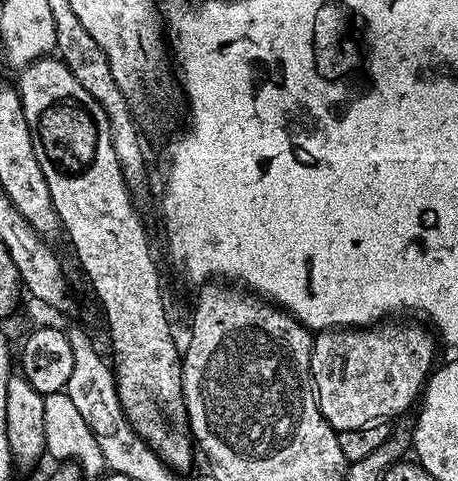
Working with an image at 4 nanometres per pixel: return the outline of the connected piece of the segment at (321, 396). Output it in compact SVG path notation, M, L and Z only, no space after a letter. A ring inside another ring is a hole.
M409 319L394 320L397 321L394 325L378 323L372 327L326 329L314 336L309 364L311 388L317 395L321 417L327 419L327 423L338 433L355 431L365 425L389 419L385 417L397 417L404 409L409 409L412 405L414 408L415 402L422 396L425 382L429 380L430 372L435 365L433 362L435 337L424 324L412 325L409 321L401 320Z

